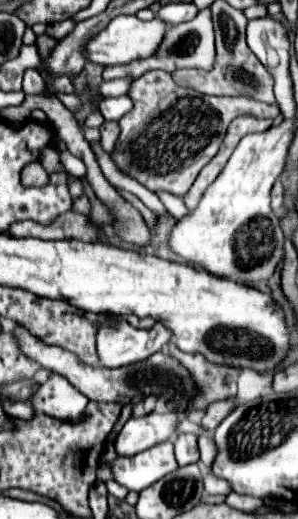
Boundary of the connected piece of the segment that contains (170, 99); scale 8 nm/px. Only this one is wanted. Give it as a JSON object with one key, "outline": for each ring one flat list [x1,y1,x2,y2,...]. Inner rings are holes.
{"outline":[[150,71,150,73,144,73,140,79,132,81,132,85,128,89,128,97,132,99,134,107,120,119,120,137,116,143,116,151,112,153,112,159,126,175,134,177,150,191,164,189,174,195,184,195,190,189,190,185,194,183,194,179,198,177,202,167,218,153,222,139,226,135,226,129,236,117,250,113,258,119,274,119,280,113,278,105,266,105,266,103,260,103,250,97,202,95,194,89,178,85,172,79,172,75,166,71]]}

